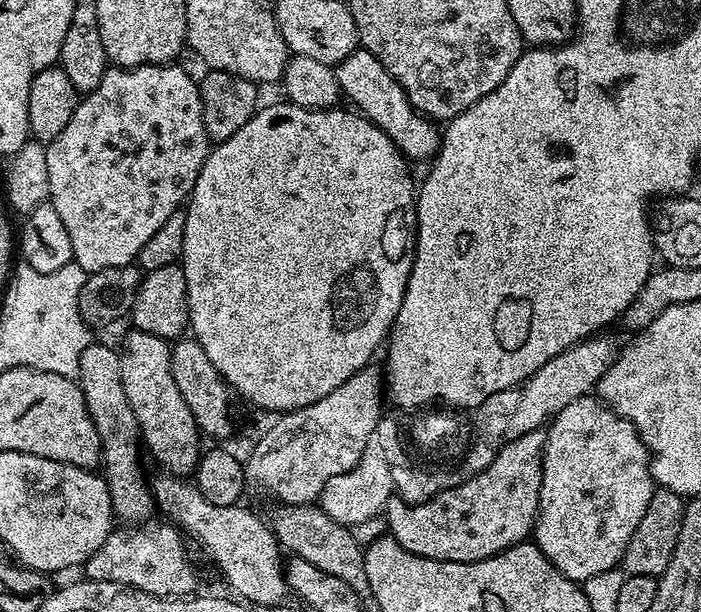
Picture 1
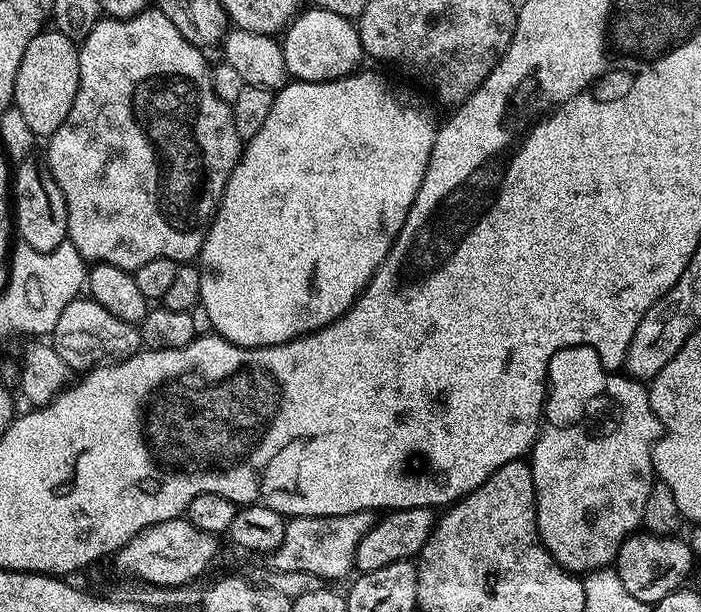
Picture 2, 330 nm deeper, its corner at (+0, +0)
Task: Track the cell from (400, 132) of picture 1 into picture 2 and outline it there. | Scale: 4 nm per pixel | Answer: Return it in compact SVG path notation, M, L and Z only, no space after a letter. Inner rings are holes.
M311 6L305 7L284 29L282 47L289 77L306 84L321 84L350 76L361 67L360 59L366 56L359 27L349 17Z

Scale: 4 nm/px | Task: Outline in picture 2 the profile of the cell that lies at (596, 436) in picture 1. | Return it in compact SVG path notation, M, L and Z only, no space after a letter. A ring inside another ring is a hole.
M580 344L558 350L550 358L542 427L530 449L530 463L540 541L569 572L591 574L609 567L625 538L643 525L646 498L650 498L654 483L652 449L661 435L660 420L650 406L648 388L627 374L606 371L595 348Z

